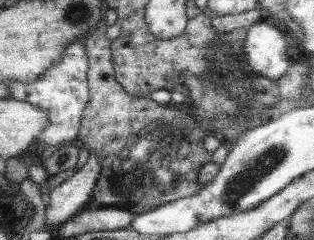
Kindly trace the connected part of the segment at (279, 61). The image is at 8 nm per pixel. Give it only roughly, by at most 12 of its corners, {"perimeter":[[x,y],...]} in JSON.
{"perimeter":[[272,23],[246,27],[248,69],[277,80],[291,43]]}

